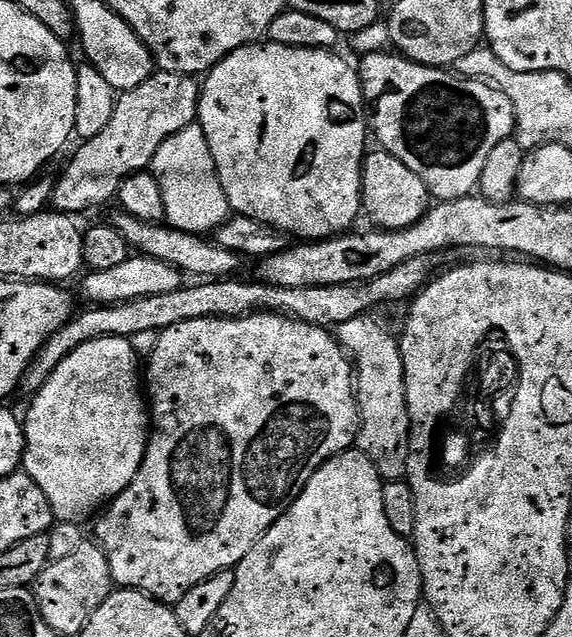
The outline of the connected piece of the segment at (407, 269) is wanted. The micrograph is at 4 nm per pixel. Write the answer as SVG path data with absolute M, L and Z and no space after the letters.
M423 253L419 257L410 257L409 259L405 259L401 263L397 263L397 267L393 267L393 271L385 271L385 275L381 275L377 279L369 282L360 282L358 285L330 285L329 287L293 287L290 289L289 287L273 287L272 285L264 285L262 281L258 279L252 279L252 281L239 281L240 279L207 279L204 280L202 283L187 283L184 284L183 288L178 289L177 291L169 291L166 295L149 295L148 297L142 297L141 299L133 299L132 301L122 301L121 303L117 303L116 305L100 305L98 307L87 307L87 310L84 313L76 312L74 316L72 316L70 321L66 321L61 328L58 329L57 332L48 339L43 346L41 347L41 351L35 357L34 361L31 362L31 366L28 367L26 375L23 377L21 385L22 388L25 390L28 389L28 394L34 395L38 393L39 388L44 385L45 382L49 379L49 375L53 375L53 371L57 371L57 367L65 360L65 358L70 355L74 349L77 347L81 347L85 343L89 343L90 341L96 341L97 339L101 339L102 337L125 337L130 339L133 335L138 335L140 331L153 331L154 333L160 333L163 329L168 329L169 327L173 327L173 323L183 323L185 319L203 319L205 317L246 317L249 313L285 313L292 317L295 317L299 321L305 321L310 325L321 326L323 328L334 328L338 327L341 323L345 323L350 321L351 319L355 319L356 317L364 316L368 314L372 309L371 307L375 305L379 305L381 303L385 303L387 301L404 301L404 303L410 302L415 296L423 290L424 285L427 284L428 281L432 280L433 272L431 273L431 268L434 267L435 261L434 256L431 253Z

